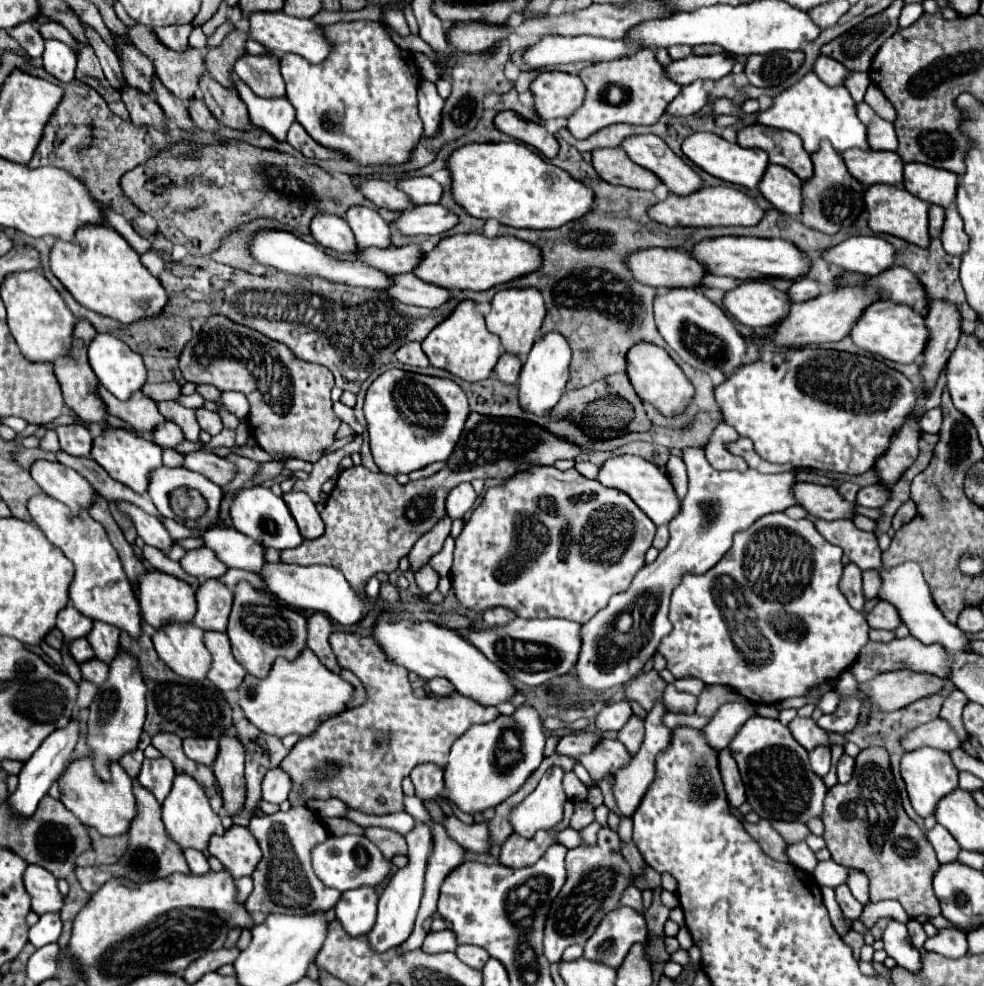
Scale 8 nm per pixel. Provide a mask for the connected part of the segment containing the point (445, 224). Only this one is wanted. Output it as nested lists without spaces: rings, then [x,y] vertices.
[[[424,204],[414,206],[412,210],[402,212],[402,216],[396,220],[396,228],[402,234],[442,234],[452,230],[458,224],[458,216],[440,206],[440,204]]]

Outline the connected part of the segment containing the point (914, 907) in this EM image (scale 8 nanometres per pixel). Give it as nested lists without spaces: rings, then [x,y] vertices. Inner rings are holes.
[[[868,748],[868,750],[862,750],[858,754],[854,778],[848,784],[836,784],[834,788],[828,790],[826,800],[824,800],[822,822],[826,826],[824,840],[826,840],[826,848],[832,856],[832,860],[846,866],[846,868],[862,870],[868,876],[870,902],[898,900],[910,918],[916,918],[922,914],[930,916],[930,918],[940,916],[940,906],[938,906],[938,900],[936,900],[934,890],[932,890],[932,874],[938,868],[938,858],[936,858],[932,844],[926,840],[924,832],[916,826],[916,822],[912,822],[908,818],[908,814],[902,808],[900,794],[898,794],[896,784],[894,784],[894,776],[890,770],[886,750]]]

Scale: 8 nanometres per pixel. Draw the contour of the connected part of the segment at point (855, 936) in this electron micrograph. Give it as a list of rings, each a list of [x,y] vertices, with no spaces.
[[[850,930],[850,932],[846,932],[842,936],[842,940],[854,950],[854,958],[860,960],[860,948],[864,946],[864,936],[860,932],[856,932],[856,930]]]

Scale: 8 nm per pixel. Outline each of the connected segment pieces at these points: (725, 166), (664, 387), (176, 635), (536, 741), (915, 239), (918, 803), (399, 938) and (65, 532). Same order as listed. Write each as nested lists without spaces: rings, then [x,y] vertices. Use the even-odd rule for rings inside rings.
[[[696,132],[696,134],[690,134],[684,142],[682,142],[682,152],[684,156],[688,156],[698,168],[702,168],[704,172],[720,178],[720,180],[726,180],[726,182],[732,182],[732,184],[738,184],[738,186],[744,186],[744,188],[756,188],[766,166],[768,166],[768,156],[764,150],[758,150],[758,148],[742,148],[738,144],[732,144],[712,132]]]
[[[652,344],[634,346],[628,352],[628,376],[636,394],[642,398],[642,402],[652,404],[662,416],[676,416],[686,412],[690,400],[694,398],[692,382],[684,376],[684,372],[668,356],[668,352],[658,346],[652,346]]]
[[[172,622],[152,636],[158,656],[182,678],[204,680],[212,658],[202,642],[202,630],[190,622]]]
[[[520,706],[514,716],[498,716],[494,722],[470,726],[470,730],[452,744],[444,768],[444,796],[466,814],[496,808],[518,792],[540,766],[544,740],[538,712],[530,706]]]
[[[884,184],[868,186],[868,190],[864,194],[864,204],[870,214],[868,226],[872,228],[872,232],[898,236],[920,248],[926,248],[930,244],[930,236],[928,236],[928,208],[930,206],[924,204],[922,200],[918,200],[916,196],[912,196],[908,190],[904,190],[900,186],[896,188],[896,186],[884,186]]]
[[[920,748],[920,750],[906,752],[900,760],[900,774],[902,774],[902,780],[906,784],[910,804],[922,818],[934,814],[936,804],[948,792],[956,790],[956,786],[958,786],[958,770],[952,764],[950,754],[942,752],[942,750],[936,750],[936,748]]]
[[[406,796],[404,798],[404,810],[414,816],[416,820],[416,828],[410,830],[406,834],[406,844],[408,844],[408,866],[400,868],[390,882],[386,884],[380,900],[378,900],[378,920],[374,924],[374,928],[368,932],[368,944],[372,946],[374,952],[382,954],[388,952],[396,946],[400,946],[402,942],[408,940],[408,936],[414,930],[414,922],[416,922],[416,914],[418,914],[418,904],[422,898],[422,890],[424,890],[424,874],[426,874],[426,864],[428,864],[428,856],[432,852],[432,834],[430,834],[430,822],[432,818],[428,816],[428,812],[424,810],[420,798],[416,796]]]
[[[38,494],[30,498],[28,510],[34,518],[34,522],[40,526],[40,530],[46,534],[46,538],[58,546],[68,560],[72,560],[76,568],[76,576],[70,584],[70,604],[84,614],[90,620],[106,622],[122,632],[126,632],[132,638],[140,638],[140,604],[132,590],[132,584],[128,582],[118,552],[108,540],[108,534],[102,524],[98,524],[90,514],[82,512],[80,516],[74,516],[68,506],[62,502],[56,502],[48,494]]]

